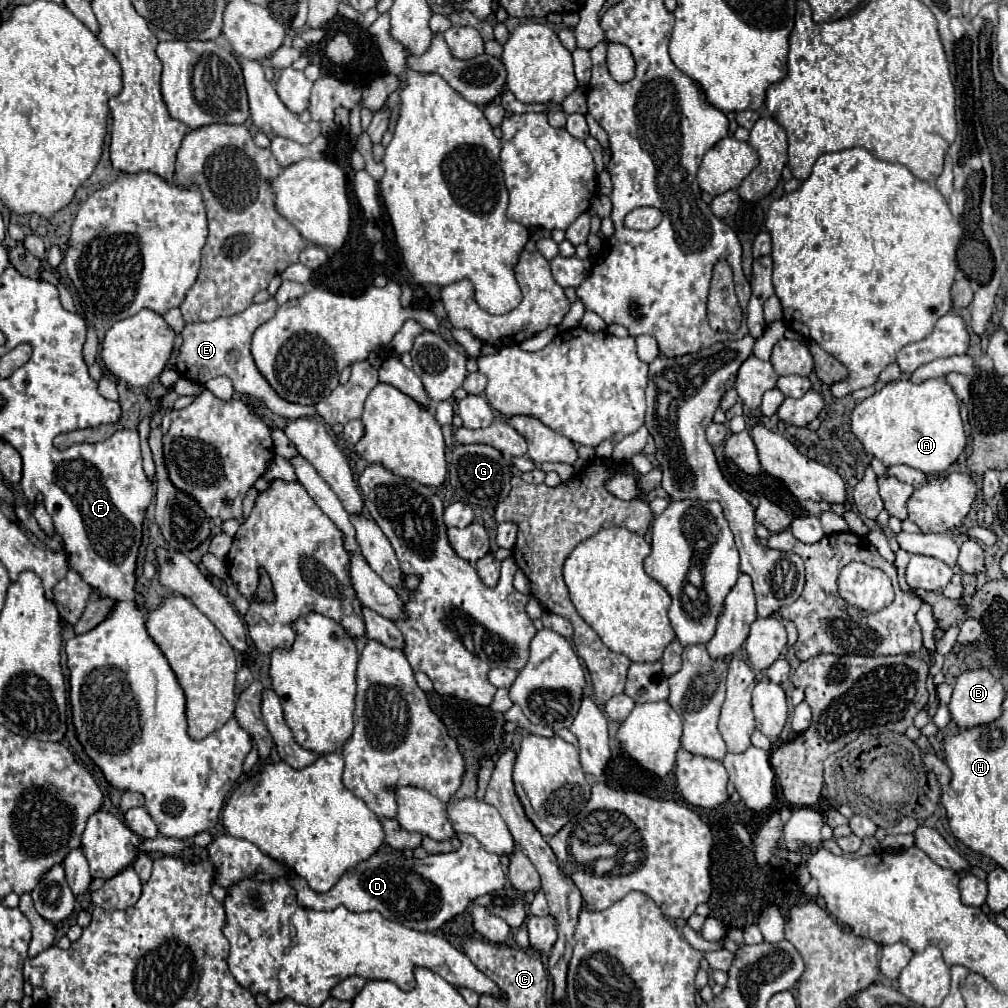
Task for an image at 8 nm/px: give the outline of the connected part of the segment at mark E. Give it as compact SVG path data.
M269 298L267 302L251 304L245 312L235 314L235 316L217 318L213 322L187 324L185 330L181 332L183 344L179 348L179 358L177 358L177 364L175 364L179 376L183 376L187 380L193 380L193 382L199 382L199 384L205 384L211 378L227 374L231 378L233 386L235 386L235 392L263 400L265 406L271 412L275 412L283 418L295 420L295 418L301 418L301 416L317 416L315 406L301 406L301 404L291 404L291 402L283 400L269 386L269 382L261 376L261 372L257 370L257 366L253 362L253 356L251 356L251 350L249 350L251 336L261 324L265 324L269 318L273 318L275 312L277 312L277 302L273 298Z

